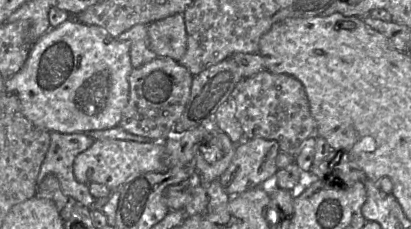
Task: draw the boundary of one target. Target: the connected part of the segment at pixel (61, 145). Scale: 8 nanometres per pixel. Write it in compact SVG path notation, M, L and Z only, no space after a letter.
M50 132L50 144L41 165L38 185L49 174L53 174L60 182L62 192L74 198L77 203L90 207L95 198L90 194L88 186L76 180L73 163L76 156L88 149L95 140L86 133L64 134Z

